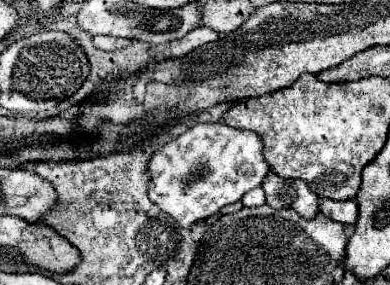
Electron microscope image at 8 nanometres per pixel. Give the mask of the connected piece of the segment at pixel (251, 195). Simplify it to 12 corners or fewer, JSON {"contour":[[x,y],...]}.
{"contour":[[262,187],[244,193],[244,207],[264,205]]}

